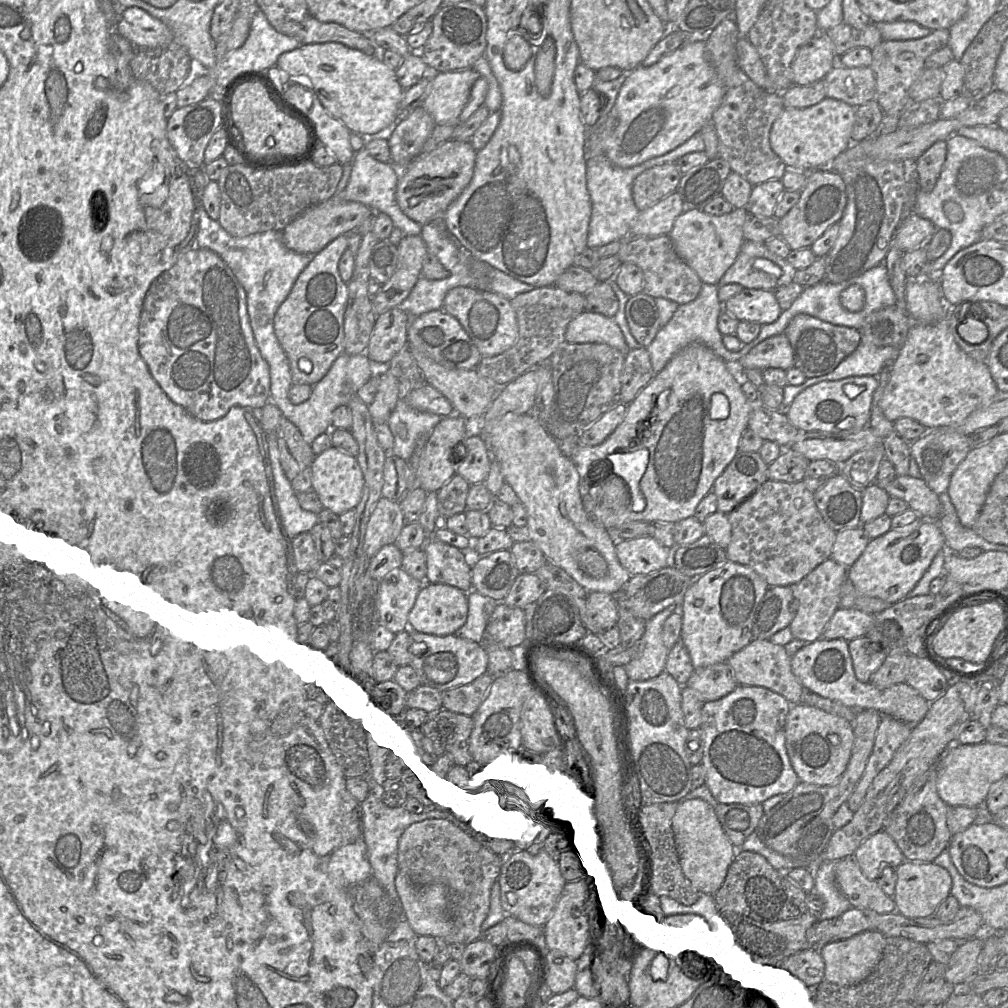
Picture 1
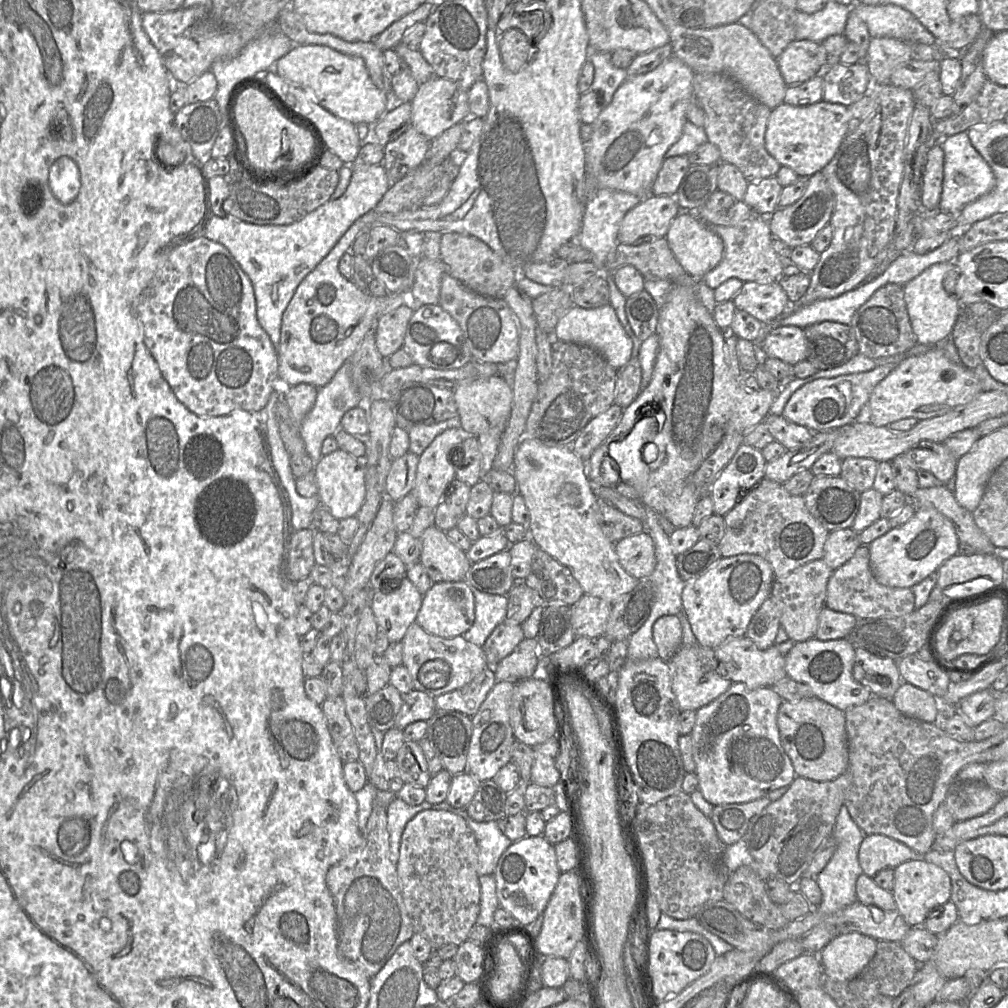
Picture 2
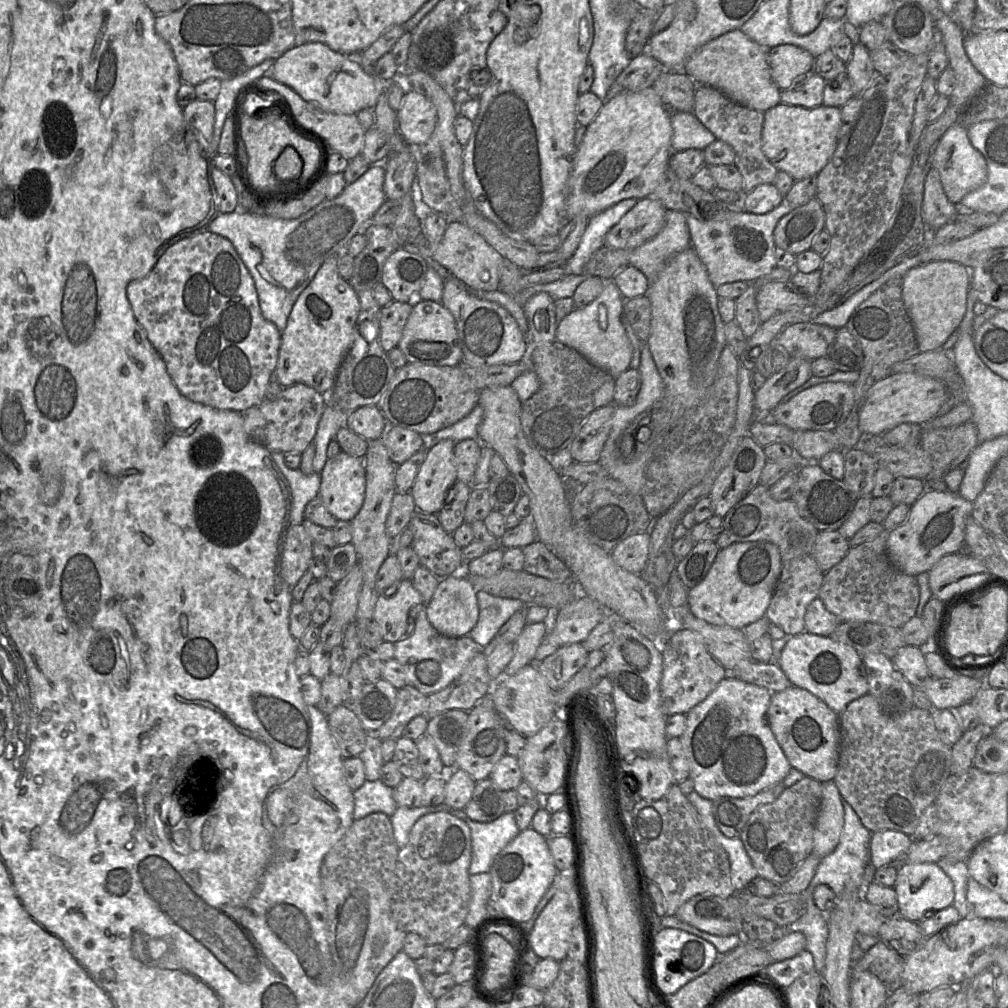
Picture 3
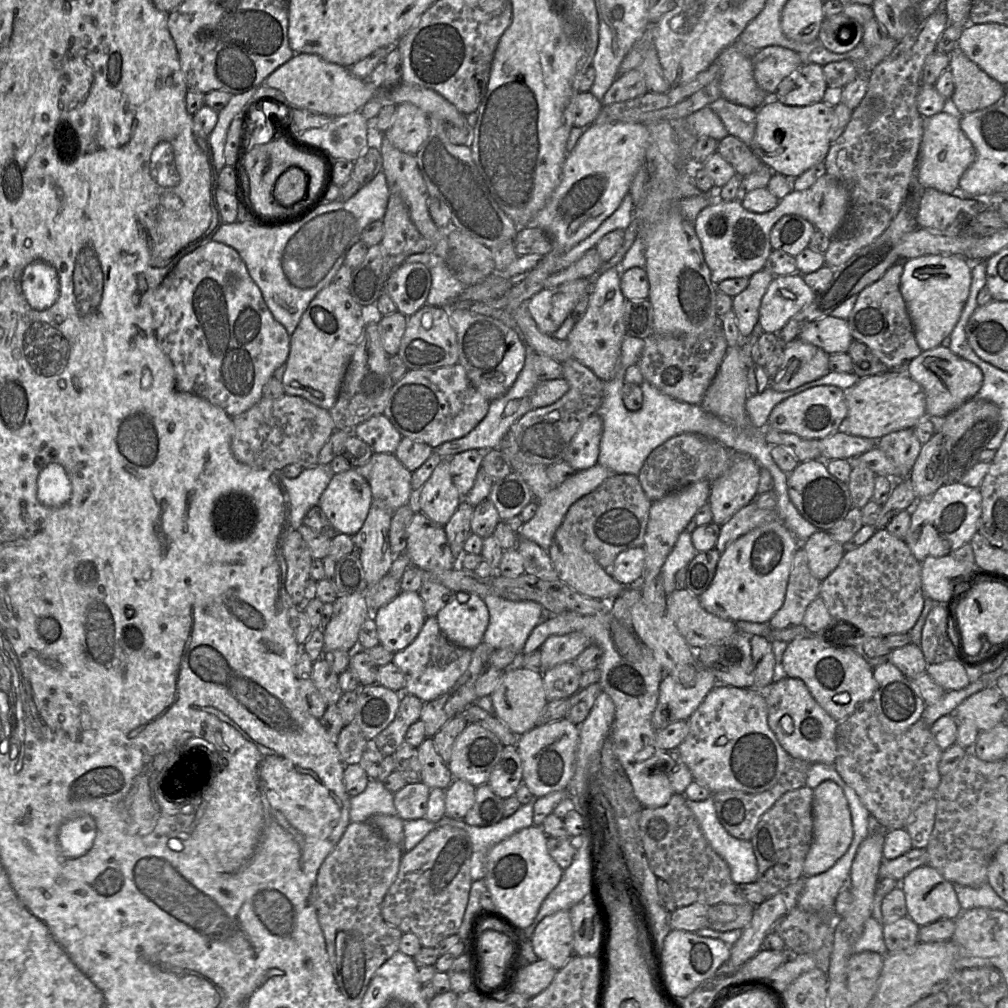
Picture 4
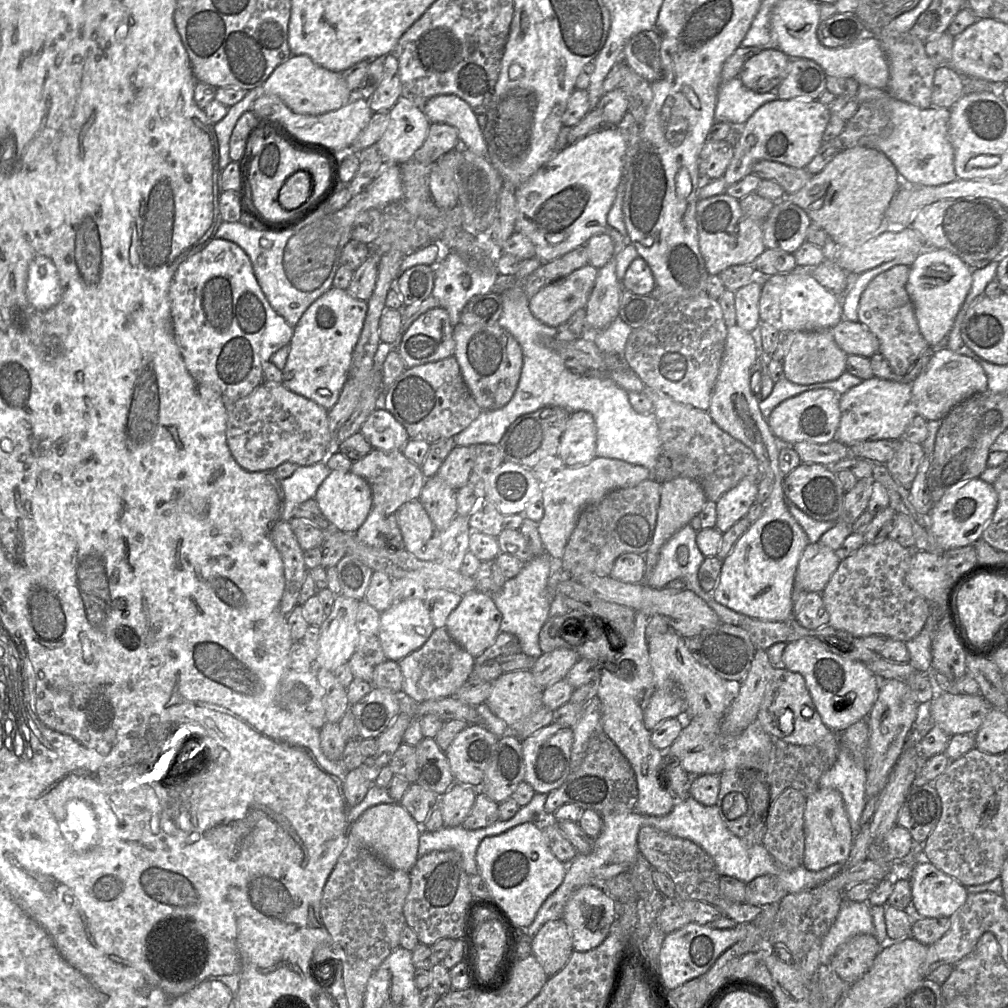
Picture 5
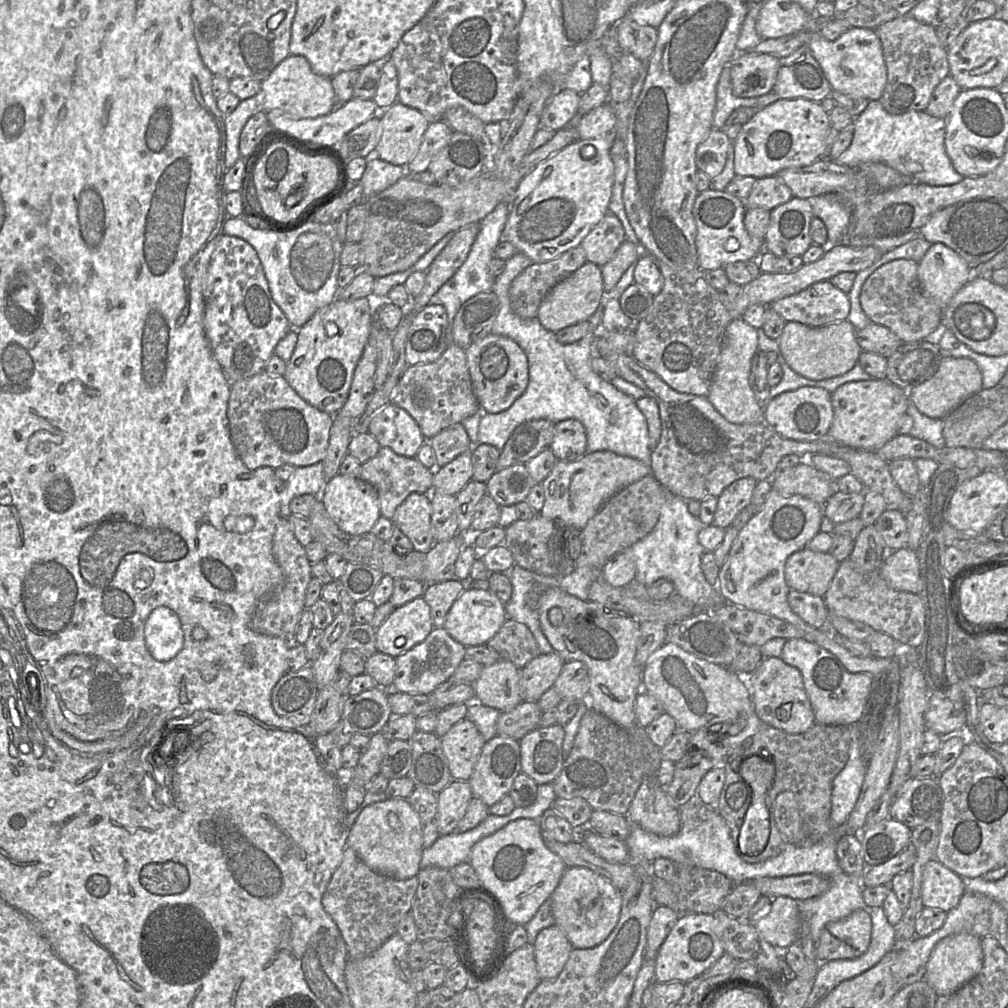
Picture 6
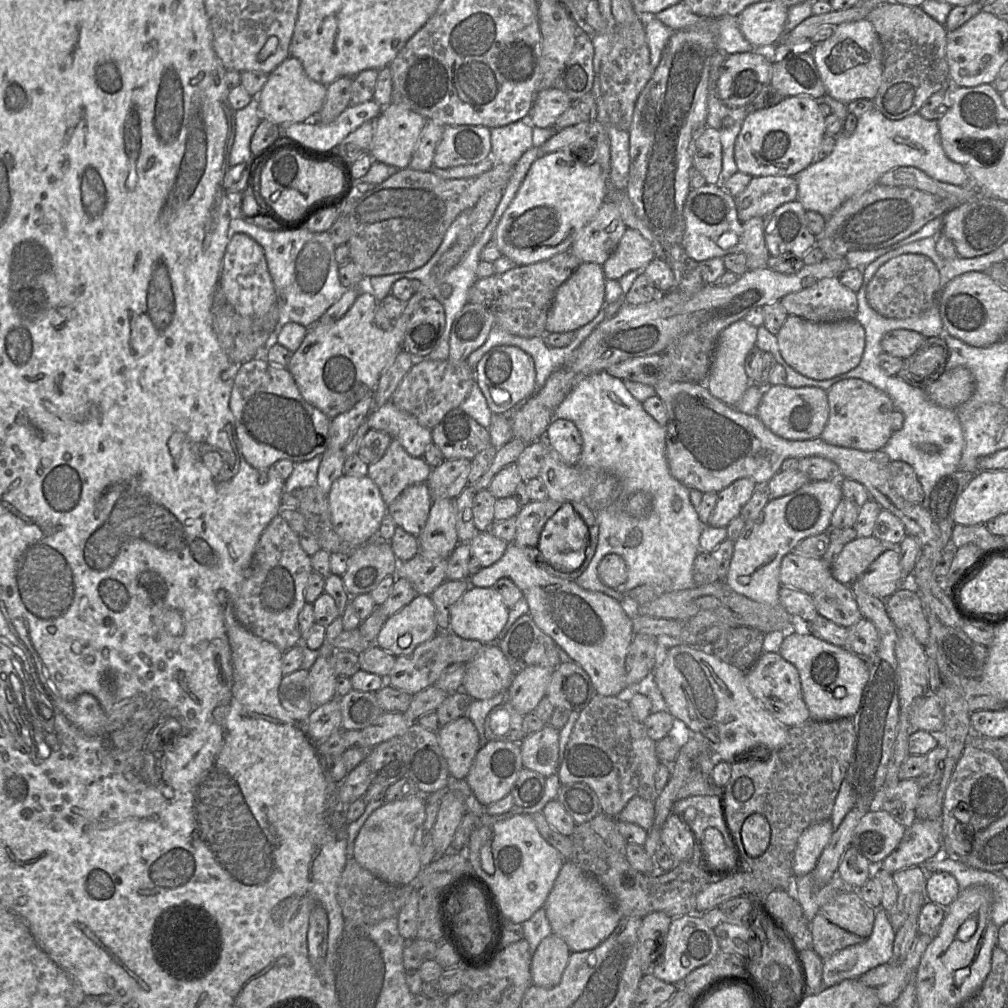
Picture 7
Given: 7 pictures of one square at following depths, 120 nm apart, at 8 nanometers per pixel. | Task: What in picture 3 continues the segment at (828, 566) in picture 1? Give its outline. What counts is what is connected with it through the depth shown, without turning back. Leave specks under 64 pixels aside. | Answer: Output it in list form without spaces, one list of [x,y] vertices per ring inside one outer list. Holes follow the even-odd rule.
[[[811,555],[783,562],[765,617],[788,636],[795,636],[805,631],[804,615],[808,605],[818,597],[824,574]]]

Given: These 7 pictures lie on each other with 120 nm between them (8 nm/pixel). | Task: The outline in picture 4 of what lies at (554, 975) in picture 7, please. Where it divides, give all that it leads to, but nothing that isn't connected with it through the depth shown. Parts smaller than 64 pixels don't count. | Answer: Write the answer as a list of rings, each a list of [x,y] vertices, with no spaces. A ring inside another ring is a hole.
[[[561,910],[544,917],[530,939],[538,959],[561,969],[573,955],[573,932],[569,911]]]

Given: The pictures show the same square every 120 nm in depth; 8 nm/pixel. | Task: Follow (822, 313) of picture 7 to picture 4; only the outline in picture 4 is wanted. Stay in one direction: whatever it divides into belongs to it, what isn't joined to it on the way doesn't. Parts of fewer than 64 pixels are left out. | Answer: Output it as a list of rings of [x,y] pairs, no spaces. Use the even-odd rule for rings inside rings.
[[[799,272],[774,277],[760,304],[759,324],[762,330],[777,334],[815,296],[816,292],[805,283]]]

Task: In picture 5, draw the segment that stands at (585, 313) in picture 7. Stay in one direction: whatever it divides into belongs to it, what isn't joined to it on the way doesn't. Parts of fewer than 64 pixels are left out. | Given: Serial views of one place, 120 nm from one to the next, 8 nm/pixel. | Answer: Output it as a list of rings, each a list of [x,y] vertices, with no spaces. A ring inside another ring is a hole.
[[[589,263],[568,276],[543,287],[529,299],[531,312],[539,321],[548,326],[558,327],[565,324],[577,310],[586,307],[597,275],[598,269]]]

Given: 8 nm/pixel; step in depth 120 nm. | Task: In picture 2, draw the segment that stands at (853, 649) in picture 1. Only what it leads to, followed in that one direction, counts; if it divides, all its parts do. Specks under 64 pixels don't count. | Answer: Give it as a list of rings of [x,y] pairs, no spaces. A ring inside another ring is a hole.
[[[855,648],[853,677],[870,689],[872,695],[892,699],[902,683],[897,661],[881,657],[863,648]]]

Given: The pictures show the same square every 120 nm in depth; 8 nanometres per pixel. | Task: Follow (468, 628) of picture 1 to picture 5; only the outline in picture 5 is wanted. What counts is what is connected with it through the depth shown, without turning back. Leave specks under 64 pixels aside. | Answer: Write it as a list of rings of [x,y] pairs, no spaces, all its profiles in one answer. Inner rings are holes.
[[[548,555],[534,557],[522,565],[519,573],[506,579],[503,587],[492,594],[497,609],[501,613],[500,631],[514,634],[519,639],[521,653],[537,659],[542,655],[539,646],[540,629],[549,617],[550,591],[548,577],[554,568],[554,562]]]

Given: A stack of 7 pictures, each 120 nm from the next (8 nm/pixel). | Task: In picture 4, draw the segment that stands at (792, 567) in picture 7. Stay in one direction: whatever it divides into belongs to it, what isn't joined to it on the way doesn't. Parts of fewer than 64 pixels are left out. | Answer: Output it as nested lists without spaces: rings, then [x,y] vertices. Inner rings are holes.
[[[817,530],[808,539],[799,543],[806,554],[811,574],[819,581],[834,571],[845,553],[843,545],[823,530]]]

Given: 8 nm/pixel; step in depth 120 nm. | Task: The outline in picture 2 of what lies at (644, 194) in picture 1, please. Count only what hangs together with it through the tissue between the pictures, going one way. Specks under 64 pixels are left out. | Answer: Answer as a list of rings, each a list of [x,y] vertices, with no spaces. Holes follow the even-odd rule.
[[[686,155],[664,159],[650,195],[675,197],[682,179],[690,166],[691,164]]]

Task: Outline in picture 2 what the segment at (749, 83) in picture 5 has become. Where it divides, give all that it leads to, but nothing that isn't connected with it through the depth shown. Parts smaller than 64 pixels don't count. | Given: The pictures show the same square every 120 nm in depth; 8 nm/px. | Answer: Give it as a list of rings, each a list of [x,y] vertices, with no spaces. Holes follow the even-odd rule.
[[[794,40],[776,60],[785,83],[791,86],[822,75],[825,52],[819,42]]]

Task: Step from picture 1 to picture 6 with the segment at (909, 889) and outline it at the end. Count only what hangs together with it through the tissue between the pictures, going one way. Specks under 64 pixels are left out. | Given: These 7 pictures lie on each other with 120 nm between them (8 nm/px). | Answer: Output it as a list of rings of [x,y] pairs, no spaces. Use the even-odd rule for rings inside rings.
[[[935,858],[928,861],[924,867],[921,889],[924,907],[940,908],[945,912],[954,908],[966,892],[962,877],[954,873]]]

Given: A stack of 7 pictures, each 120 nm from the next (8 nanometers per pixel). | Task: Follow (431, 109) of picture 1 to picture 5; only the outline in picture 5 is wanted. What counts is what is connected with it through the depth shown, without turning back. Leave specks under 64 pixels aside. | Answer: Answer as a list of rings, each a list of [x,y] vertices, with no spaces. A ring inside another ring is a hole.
[[[400,98],[389,110],[389,121],[376,144],[377,149],[387,163],[410,161],[423,145],[430,124],[422,107]]]

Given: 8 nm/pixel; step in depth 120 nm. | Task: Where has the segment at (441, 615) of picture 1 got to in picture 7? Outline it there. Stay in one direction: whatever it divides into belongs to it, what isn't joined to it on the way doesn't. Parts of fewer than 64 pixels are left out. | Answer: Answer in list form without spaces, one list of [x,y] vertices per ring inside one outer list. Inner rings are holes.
[[[470,586],[450,607],[453,634],[484,645],[497,643],[508,621],[509,608],[493,588]]]

